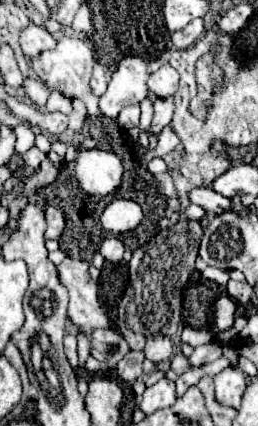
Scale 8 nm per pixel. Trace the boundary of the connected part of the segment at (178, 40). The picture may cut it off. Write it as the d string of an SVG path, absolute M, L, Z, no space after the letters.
M202 18L190 22L186 28L178 30L172 34L172 44L176 50L186 50L188 46L192 46L196 42L198 36L202 36L204 32L204 24L202 24Z

